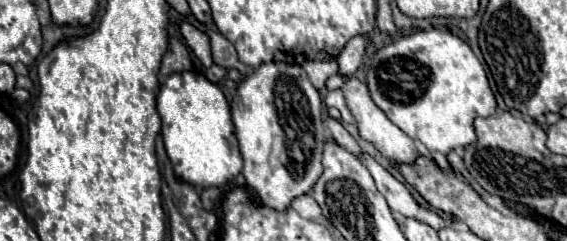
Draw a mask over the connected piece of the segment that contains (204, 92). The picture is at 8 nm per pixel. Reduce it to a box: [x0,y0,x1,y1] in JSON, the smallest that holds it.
[157,72,243,188]

